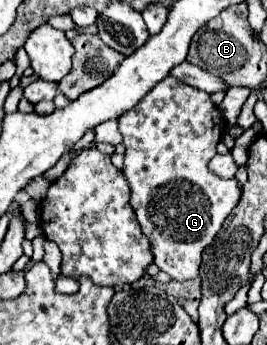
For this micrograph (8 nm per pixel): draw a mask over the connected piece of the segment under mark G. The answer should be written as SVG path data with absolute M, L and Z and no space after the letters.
M164 77L118 123L126 147L122 173L130 187L130 207L150 239L154 265L174 281L198 277L202 251L240 199L238 181L222 179L208 167L226 129L222 113L208 93Z

